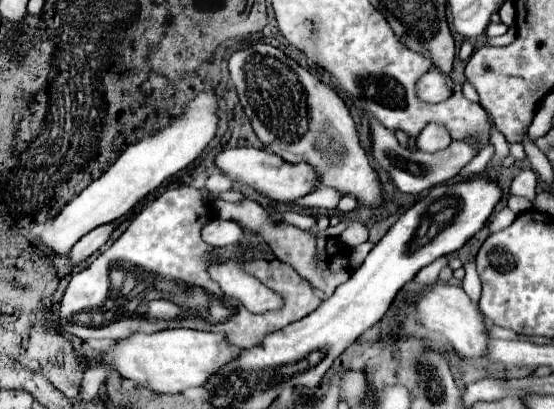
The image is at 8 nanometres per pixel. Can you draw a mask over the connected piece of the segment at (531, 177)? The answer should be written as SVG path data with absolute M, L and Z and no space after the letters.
M524 169L514 177L508 195L510 197L514 197L514 195L516 197L524 197L534 205L534 201L536 201L536 183L538 183L536 173L532 169Z

